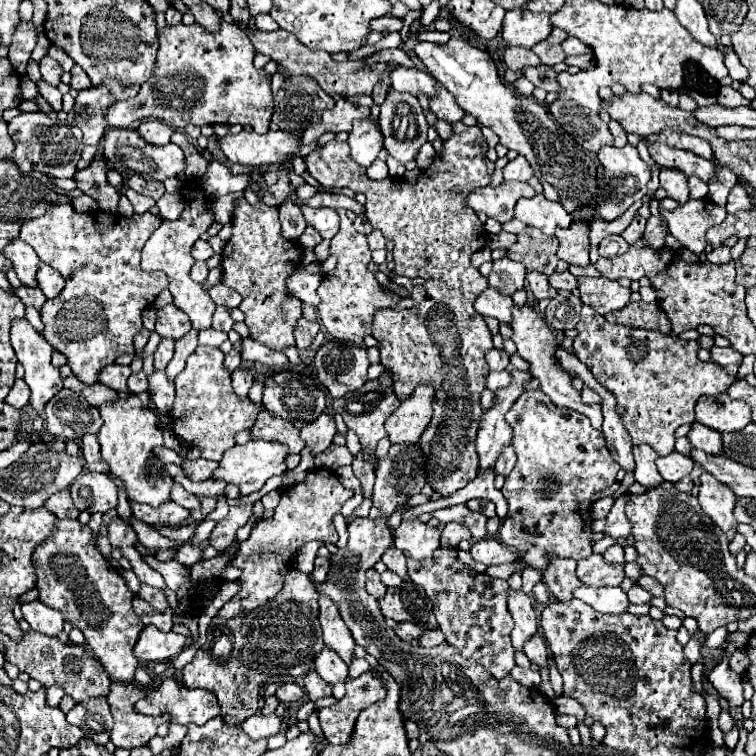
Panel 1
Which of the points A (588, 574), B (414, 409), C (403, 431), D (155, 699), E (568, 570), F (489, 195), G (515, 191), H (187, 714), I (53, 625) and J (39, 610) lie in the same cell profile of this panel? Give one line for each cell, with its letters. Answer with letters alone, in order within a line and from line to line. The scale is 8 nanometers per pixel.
A
B C
D H
E
F G
I J

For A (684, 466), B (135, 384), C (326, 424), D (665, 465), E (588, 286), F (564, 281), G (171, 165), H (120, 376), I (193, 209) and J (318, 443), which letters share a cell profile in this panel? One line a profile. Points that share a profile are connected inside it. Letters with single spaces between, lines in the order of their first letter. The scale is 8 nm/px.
A D
B
C J
E
F
G
H
I

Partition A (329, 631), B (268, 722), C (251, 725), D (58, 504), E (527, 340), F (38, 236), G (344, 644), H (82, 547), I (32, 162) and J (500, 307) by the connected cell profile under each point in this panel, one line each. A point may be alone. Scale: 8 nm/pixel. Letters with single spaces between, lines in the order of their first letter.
A G
B C
D
E
F
H
I
J

